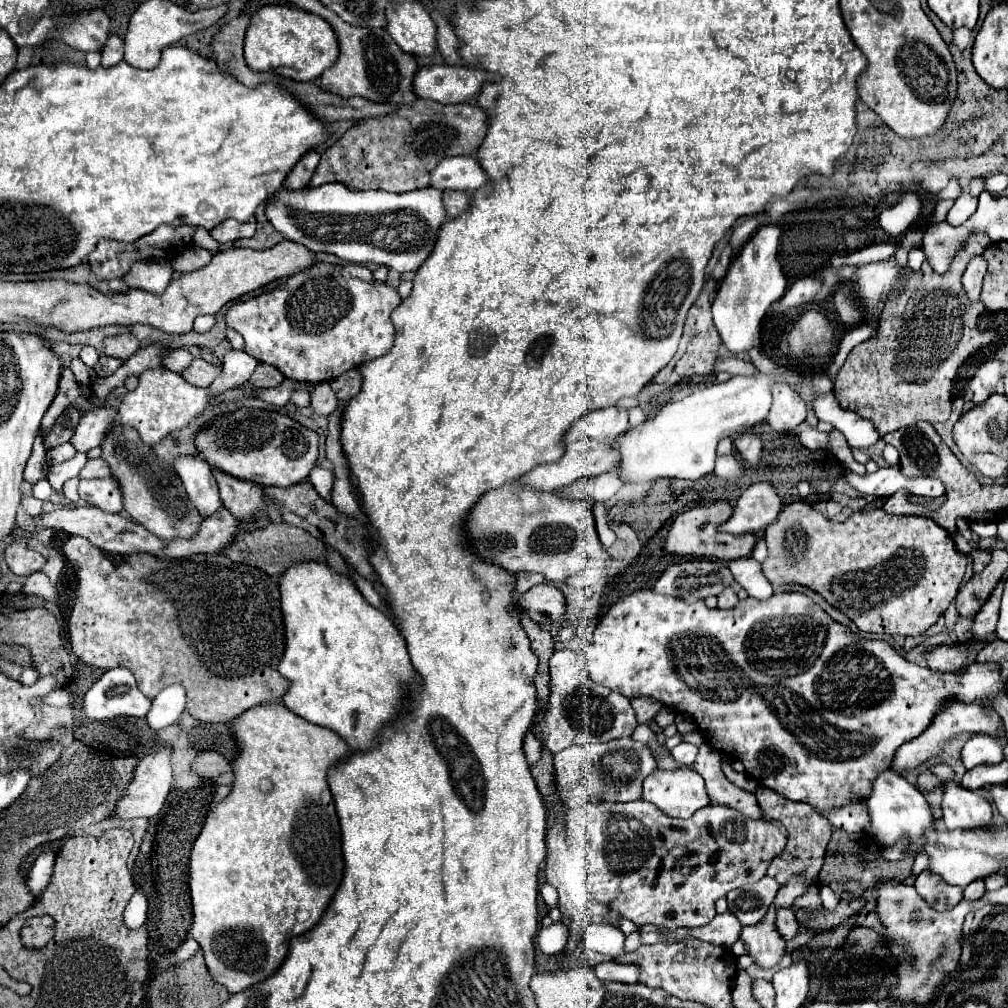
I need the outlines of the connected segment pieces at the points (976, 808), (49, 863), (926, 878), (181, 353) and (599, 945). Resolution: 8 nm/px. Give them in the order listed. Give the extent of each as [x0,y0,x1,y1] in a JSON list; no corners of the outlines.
[[943,781,993,829],[27,851,55,899],[915,871,963,911],[161,347,193,373],[583,923,623,957]]

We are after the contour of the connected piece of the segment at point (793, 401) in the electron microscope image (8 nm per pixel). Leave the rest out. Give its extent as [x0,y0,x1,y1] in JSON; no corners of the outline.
[767,385,807,433]

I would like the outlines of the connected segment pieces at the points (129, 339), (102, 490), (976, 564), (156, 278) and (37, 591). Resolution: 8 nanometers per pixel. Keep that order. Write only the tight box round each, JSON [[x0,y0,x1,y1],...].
[[103,335,139,361],[79,477,123,513],[967,547,991,573],[123,261,173,295],[23,573,59,601]]

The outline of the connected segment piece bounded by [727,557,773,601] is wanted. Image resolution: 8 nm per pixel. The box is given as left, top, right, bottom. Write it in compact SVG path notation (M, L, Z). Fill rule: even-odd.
M747 557L747 559L729 561L727 567L733 573L735 581L749 593L749 597L765 601L765 599L769 599L773 595L773 587L765 579L765 575L761 571L761 565L755 559Z

